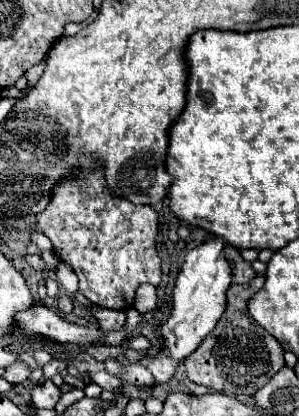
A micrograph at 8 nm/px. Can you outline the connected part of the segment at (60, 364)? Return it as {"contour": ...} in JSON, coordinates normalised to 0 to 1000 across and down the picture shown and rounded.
{"contour":[[[177,861],[157,880],[144,880],[144,904],[151,909],[177,909],[184,899],[211,894],[224,885],[224,870],[217,865],[197,865],[197,861]]]}

